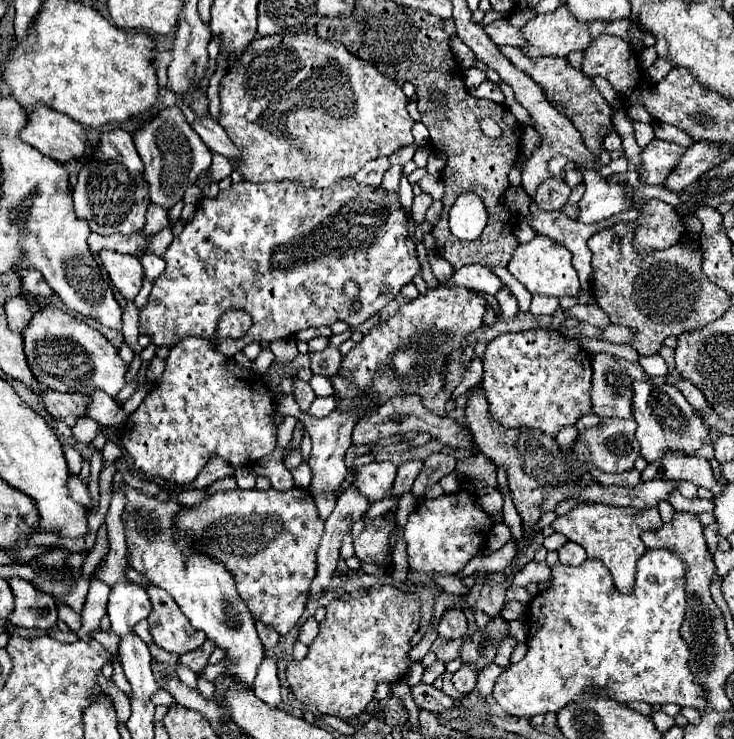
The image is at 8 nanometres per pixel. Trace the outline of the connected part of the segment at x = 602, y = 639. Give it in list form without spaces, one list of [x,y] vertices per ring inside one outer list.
[[[654,548],[654,550],[646,550],[642,554],[642,558],[636,562],[636,584],[634,584],[634,592],[630,594],[622,594],[614,582],[612,582],[612,574],[610,570],[606,570],[606,566],[602,564],[602,560],[598,562],[596,558],[588,558],[584,564],[580,566],[564,566],[564,564],[554,564],[552,568],[552,580],[550,580],[550,588],[538,592],[534,596],[534,600],[526,606],[526,624],[528,624],[528,652],[526,656],[518,662],[518,664],[510,664],[498,678],[496,678],[496,686],[494,686],[494,694],[492,698],[506,710],[508,716],[514,716],[514,718],[532,718],[536,714],[558,714],[562,708],[566,708],[568,704],[576,702],[576,700],[584,700],[586,696],[586,690],[594,688],[598,690],[600,696],[606,696],[608,700],[614,700],[614,702],[620,702],[620,704],[630,704],[630,702],[646,702],[646,704],[678,704],[678,706],[688,706],[688,708],[694,708],[694,710],[704,710],[706,704],[708,704],[708,690],[704,686],[700,686],[690,670],[690,664],[688,664],[688,656],[690,656],[690,646],[684,642],[684,638],[680,636],[680,626],[682,622],[686,620],[686,592],[684,592],[684,586],[686,586],[686,564],[680,560],[680,556],[674,552],[674,550],[668,550],[668,548]]]

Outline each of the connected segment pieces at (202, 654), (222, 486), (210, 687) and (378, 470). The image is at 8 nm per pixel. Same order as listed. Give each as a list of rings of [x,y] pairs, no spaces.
[[[206,640],[206,642],[204,642],[200,648],[196,648],[194,652],[188,652],[188,654],[180,656],[180,662],[184,662],[190,670],[194,670],[194,672],[198,674],[198,672],[202,672],[202,670],[206,668],[208,658],[210,658],[210,654],[214,652],[214,648],[216,648],[216,644],[214,644],[212,640]]]
[[[234,476],[222,478],[222,480],[214,482],[214,484],[208,486],[208,488],[210,488],[210,492],[218,492],[218,490],[222,490],[222,492],[226,492],[226,490],[236,490],[236,478],[234,478]]]
[[[202,673],[197,676],[197,688],[207,700],[212,700],[214,698],[214,684],[213,682],[207,681],[202,676]]]
[[[370,462],[366,466],[356,468],[354,486],[368,498],[368,500],[380,500],[392,490],[392,482],[396,478],[396,466],[392,462]]]

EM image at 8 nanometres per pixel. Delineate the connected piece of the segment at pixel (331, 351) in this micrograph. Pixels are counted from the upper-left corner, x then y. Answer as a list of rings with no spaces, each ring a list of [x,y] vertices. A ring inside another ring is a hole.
[[[328,346],[322,352],[312,352],[310,358],[312,358],[312,372],[314,374],[322,374],[322,376],[330,378],[336,374],[336,370],[340,370],[342,356],[340,356],[340,350],[336,350],[334,346]]]

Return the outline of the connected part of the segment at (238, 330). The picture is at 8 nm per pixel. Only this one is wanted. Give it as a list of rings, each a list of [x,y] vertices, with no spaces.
[[[226,310],[220,318],[217,337],[238,339],[244,336],[252,325],[252,318],[244,310]]]

